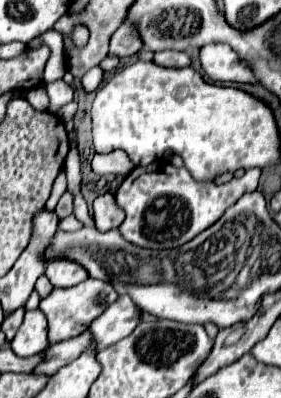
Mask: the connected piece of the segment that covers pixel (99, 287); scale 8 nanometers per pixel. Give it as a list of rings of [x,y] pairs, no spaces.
[[[87,278],[85,282],[71,288],[53,288],[51,294],[43,298],[39,304],[39,310],[47,316],[47,322],[49,322],[49,328],[47,328],[49,344],[75,338],[85,330],[89,330],[91,322],[99,318],[113,300],[117,300],[117,292],[109,286],[109,282],[97,282],[93,278]]]

